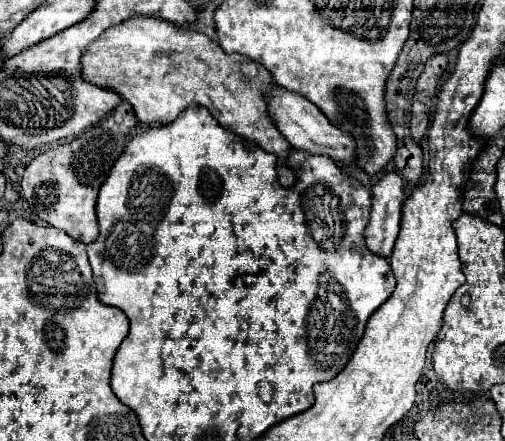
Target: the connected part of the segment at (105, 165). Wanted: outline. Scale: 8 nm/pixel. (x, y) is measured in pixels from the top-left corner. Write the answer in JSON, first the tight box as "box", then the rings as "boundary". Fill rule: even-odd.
{"box":[21,101,137,245],"boundary":[[[121,101],[107,115],[107,121],[99,129],[89,129],[71,143],[57,145],[55,149],[43,151],[39,157],[35,157],[27,165],[21,179],[21,191],[29,203],[31,213],[37,219],[49,223],[51,227],[65,231],[69,237],[73,237],[79,243],[85,245],[93,243],[99,235],[97,213],[95,213],[97,191],[107,179],[109,169],[113,167],[115,159],[121,155],[135,127],[137,127],[137,119],[129,103]]]}

